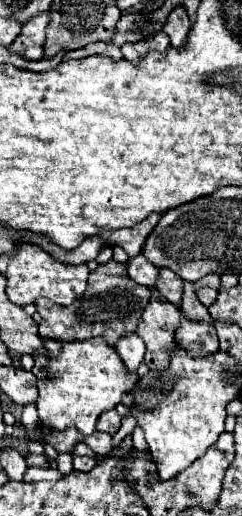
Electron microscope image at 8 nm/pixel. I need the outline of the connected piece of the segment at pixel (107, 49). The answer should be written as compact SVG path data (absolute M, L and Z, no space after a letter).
M93 43L93 45L87 45L87 47L83 47L83 49L65 53L65 55L63 55L63 61L67 61L67 59L91 57L91 55L107 55L107 57L111 57L113 61L121 61L121 59L123 59L121 49L119 49L117 45L113 45L113 43Z

